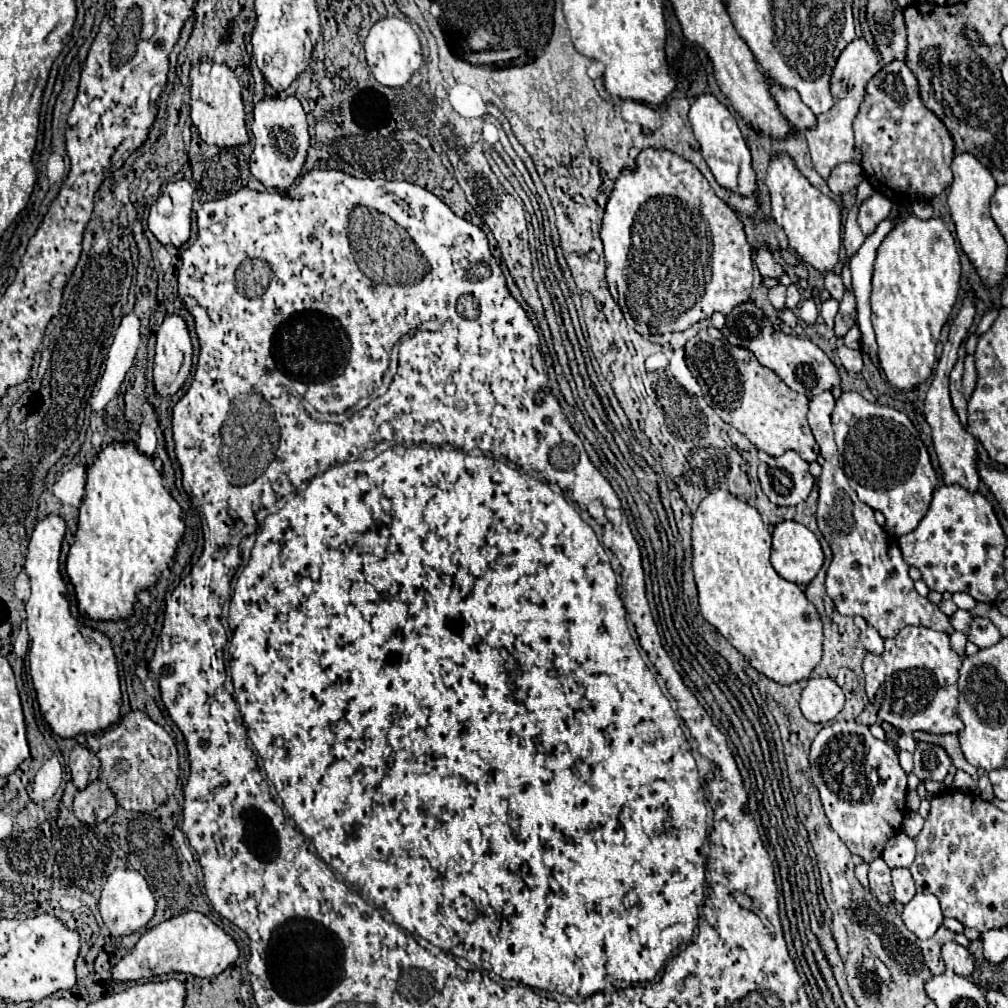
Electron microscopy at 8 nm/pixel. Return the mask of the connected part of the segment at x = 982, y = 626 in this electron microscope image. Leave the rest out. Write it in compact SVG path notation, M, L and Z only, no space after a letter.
M976 618L970 626L968 640L974 642L978 648L990 648L996 642L1000 642L1002 636L1000 636L1000 630L988 618Z

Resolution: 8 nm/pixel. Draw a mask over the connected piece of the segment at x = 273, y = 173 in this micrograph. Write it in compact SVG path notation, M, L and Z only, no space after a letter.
M296 96L260 100L254 106L254 152L250 156L250 172L256 180L260 180L266 188L288 188L300 176L302 166L306 162L306 154L310 148L308 124L302 104Z

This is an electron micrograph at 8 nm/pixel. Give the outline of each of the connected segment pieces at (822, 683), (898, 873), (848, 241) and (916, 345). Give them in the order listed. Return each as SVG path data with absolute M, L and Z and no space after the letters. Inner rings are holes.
M810 678L802 698L800 710L810 722L828 722L836 718L836 714L844 706L842 688L830 678Z
M894 868L892 870L892 886L894 886L896 902L908 904L912 900L912 896L916 894L914 880L912 880L912 874L908 868Z
M854 204L854 208L848 212L846 222L844 222L844 246L848 256L852 256L852 252L856 252L856 248L860 248L860 244L864 242L864 234L856 222L856 214L858 214L858 204Z
M898 208L896 218L898 218L896 226L882 240L876 254L870 308L872 326L878 342L878 360L886 374L886 380L900 390L912 390L918 384L922 384L934 370L936 364L934 348L936 342L940 340L940 330L946 324L960 290L960 258L951 231L944 226L940 218L920 220L914 214L906 212L904 208Z

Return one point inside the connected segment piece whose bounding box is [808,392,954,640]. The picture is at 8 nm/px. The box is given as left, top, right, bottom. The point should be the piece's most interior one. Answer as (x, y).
(867, 576)

